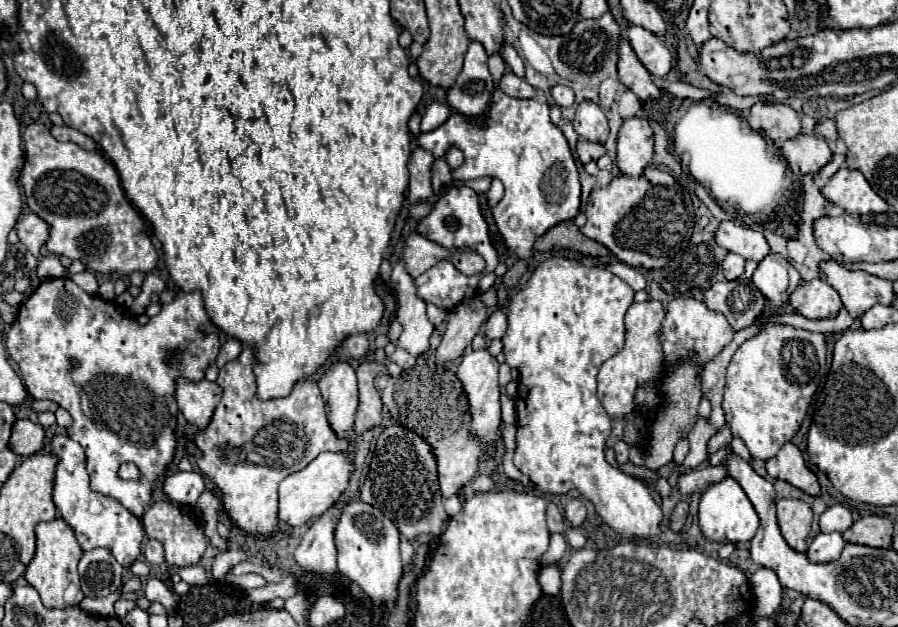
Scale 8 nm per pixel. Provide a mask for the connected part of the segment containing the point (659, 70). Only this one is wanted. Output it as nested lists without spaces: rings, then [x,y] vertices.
[[[630,26],[626,36],[628,36],[638,60],[646,66],[646,70],[652,76],[662,78],[672,68],[672,56],[656,34],[652,34],[650,30],[646,30],[642,26]]]

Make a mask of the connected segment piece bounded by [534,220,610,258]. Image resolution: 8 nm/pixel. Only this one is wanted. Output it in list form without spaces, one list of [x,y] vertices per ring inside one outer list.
[[[572,220],[560,222],[558,226],[554,226],[552,230],[548,230],[544,236],[538,238],[538,242],[534,244],[534,248],[538,252],[552,252],[552,250],[572,250],[572,252],[580,252],[582,256],[610,256],[610,250],[606,246],[602,246],[596,240],[586,238]]]

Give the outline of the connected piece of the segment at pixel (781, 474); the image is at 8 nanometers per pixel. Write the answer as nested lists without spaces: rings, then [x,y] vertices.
[[[786,442],[780,452],[766,462],[766,470],[770,478],[790,482],[792,486],[800,488],[802,492],[810,496],[818,497],[821,495],[821,487],[816,474],[808,468],[802,452],[798,446],[792,442]]]

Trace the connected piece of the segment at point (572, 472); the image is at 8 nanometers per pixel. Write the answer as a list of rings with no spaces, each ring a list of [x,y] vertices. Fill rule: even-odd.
[[[550,258],[536,266],[508,304],[508,330],[502,336],[502,352],[506,362],[520,370],[514,464],[530,476],[540,492],[566,494],[568,490],[578,490],[594,504],[600,518],[624,540],[646,540],[662,532],[662,510],[640,480],[606,462],[604,450],[612,420],[596,396],[598,368],[624,346],[624,314],[632,302],[634,290],[612,272],[596,266],[582,266],[570,258]]]

